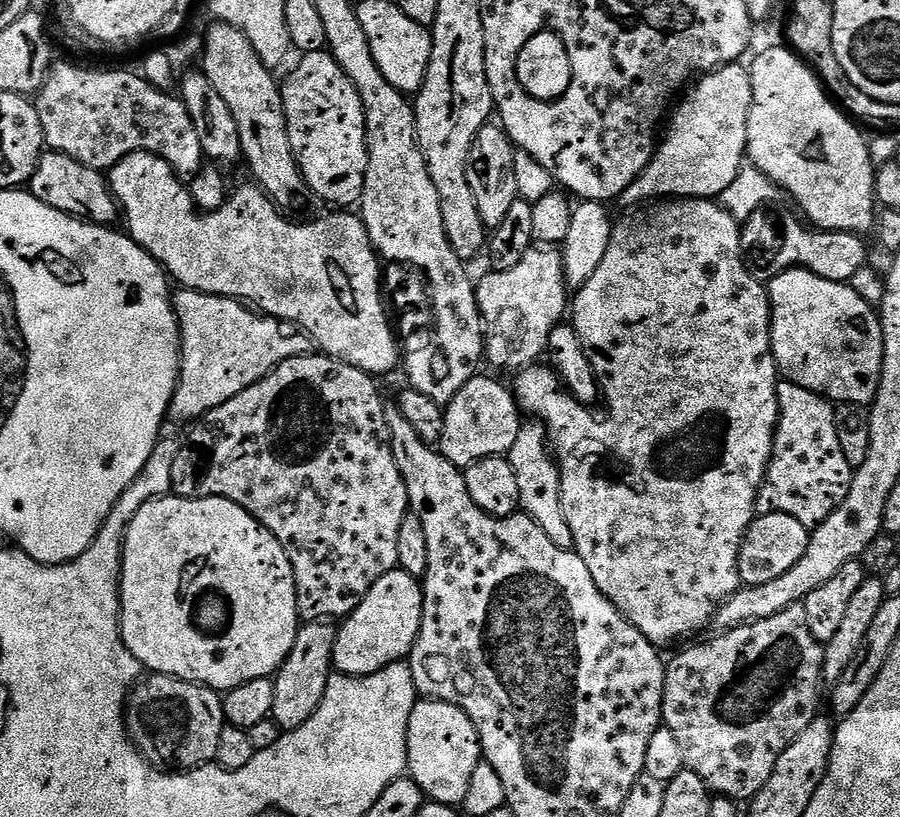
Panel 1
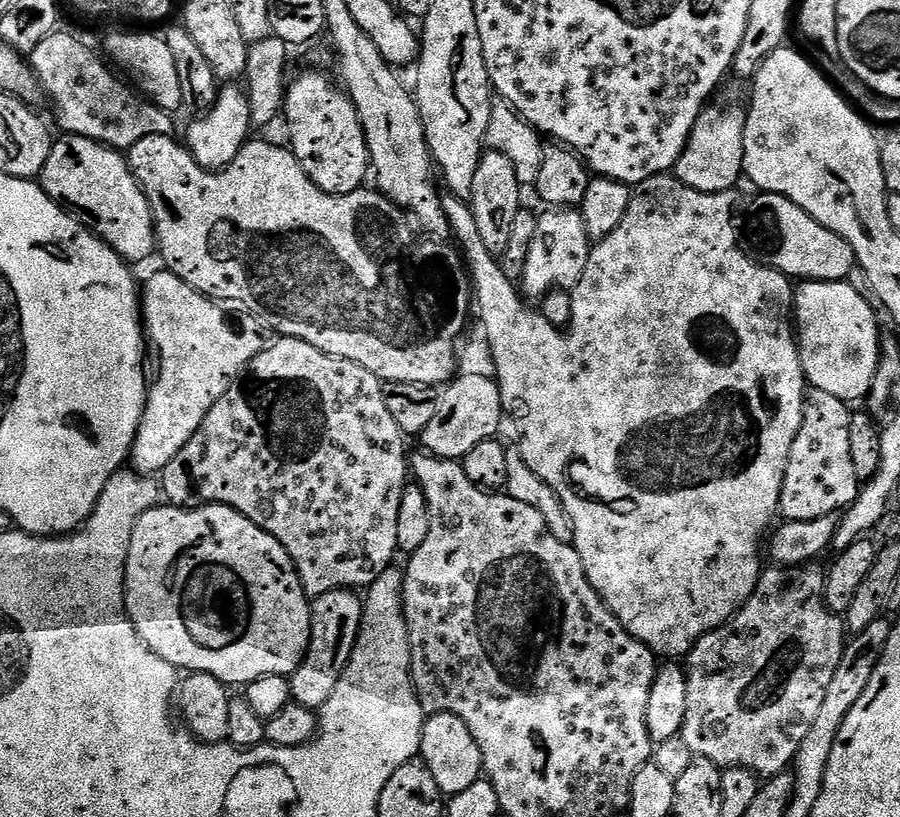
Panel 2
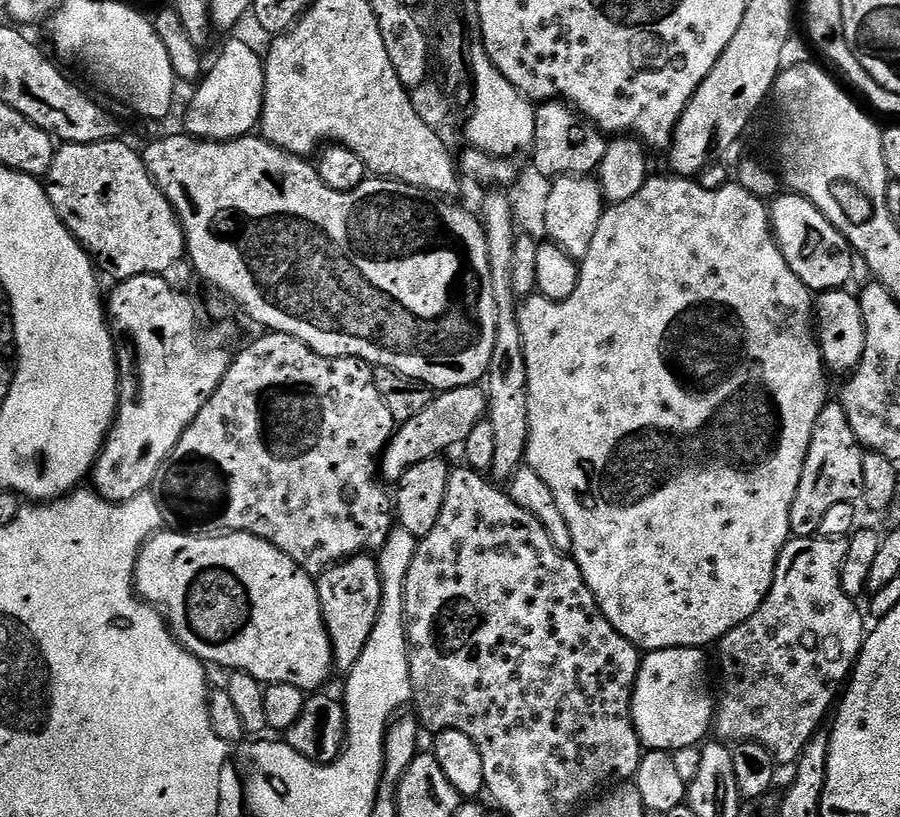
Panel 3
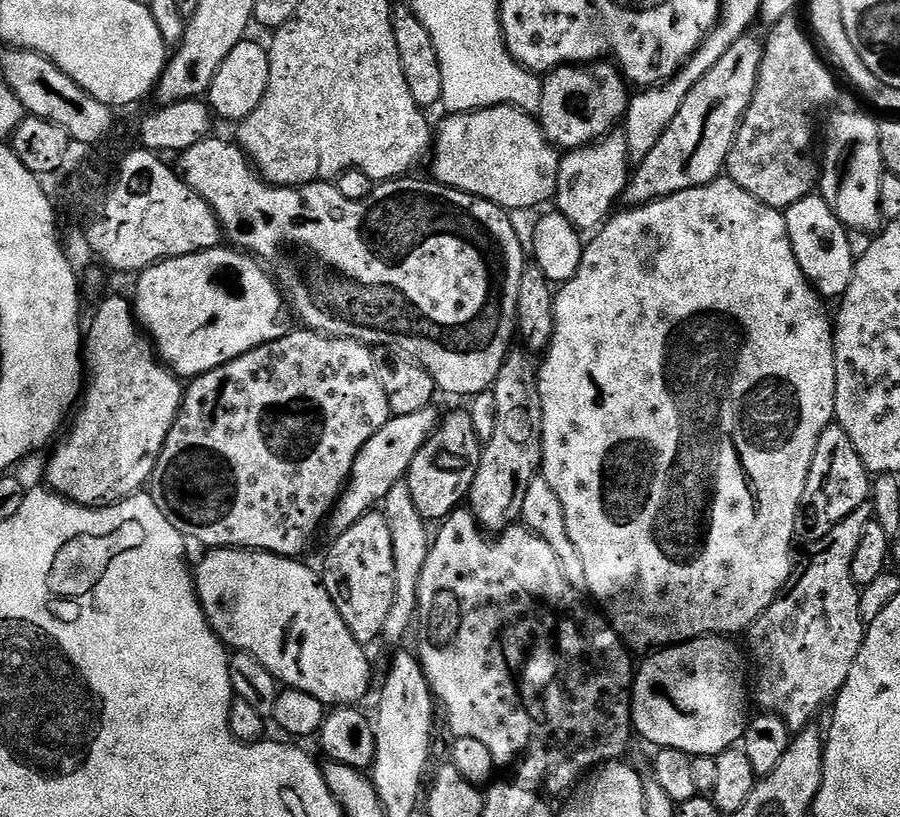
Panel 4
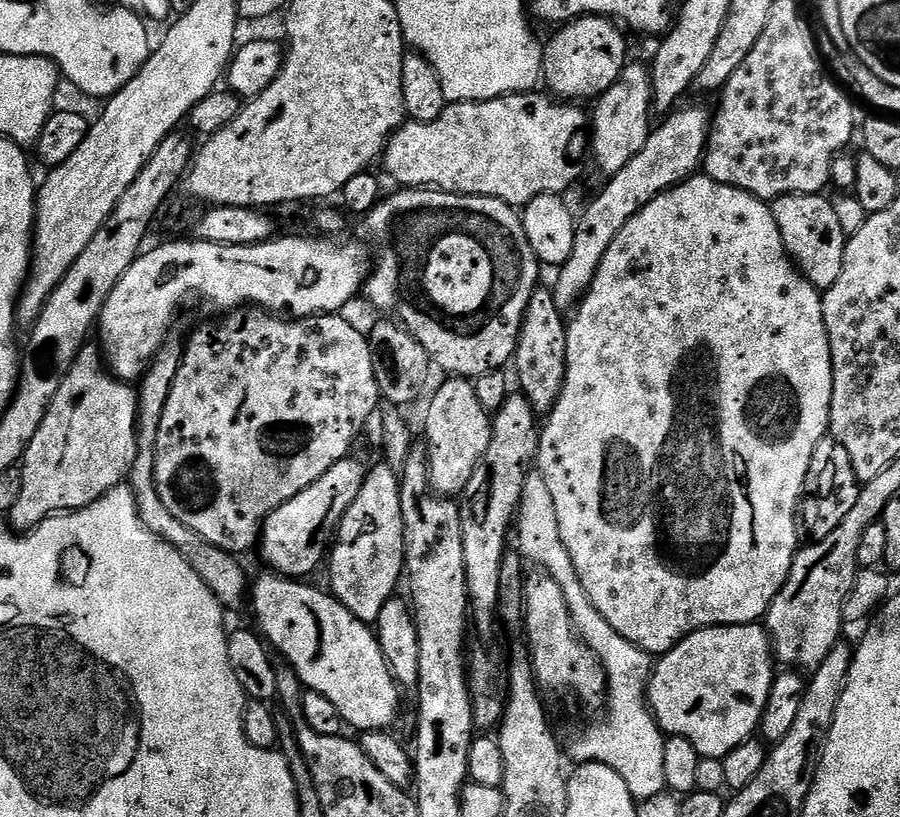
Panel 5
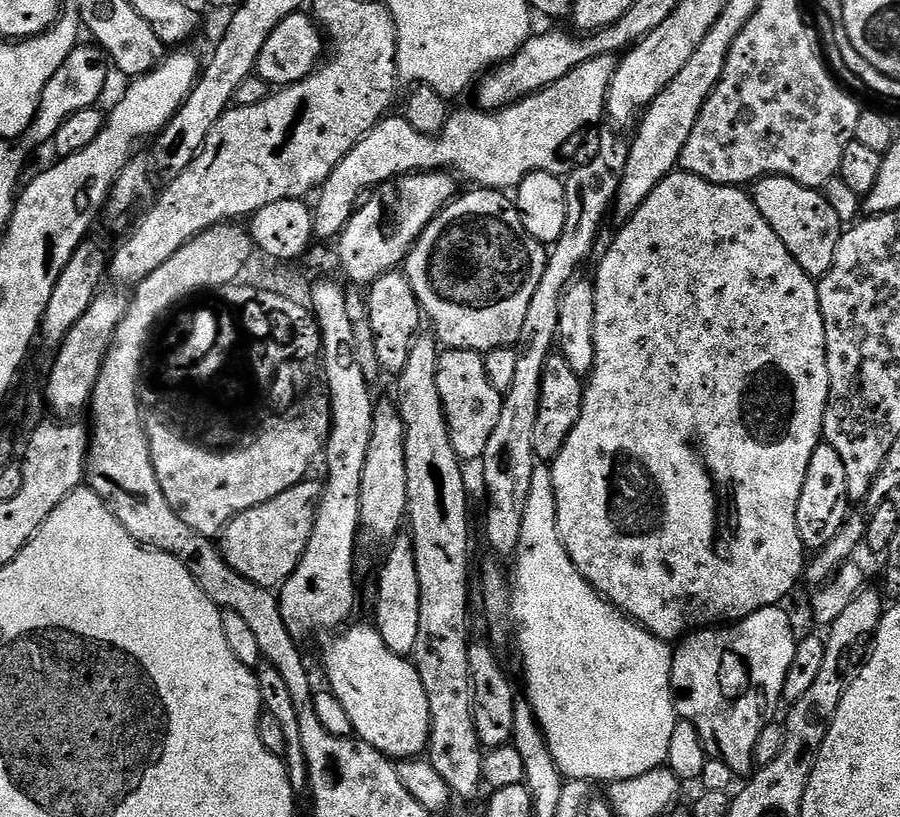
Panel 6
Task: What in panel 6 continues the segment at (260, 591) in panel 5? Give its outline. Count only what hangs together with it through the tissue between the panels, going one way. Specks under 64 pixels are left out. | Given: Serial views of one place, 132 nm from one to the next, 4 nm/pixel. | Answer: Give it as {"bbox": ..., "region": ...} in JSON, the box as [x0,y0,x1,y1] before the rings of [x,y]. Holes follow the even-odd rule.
{"bbox":[324,623,432,762],"region":[[[371,623],[355,624],[345,627],[336,634],[341,636],[334,637],[324,648],[327,687],[342,702],[342,710],[350,714],[352,731],[359,739],[396,762],[419,757],[427,749],[432,719],[415,663],[394,654]]]}

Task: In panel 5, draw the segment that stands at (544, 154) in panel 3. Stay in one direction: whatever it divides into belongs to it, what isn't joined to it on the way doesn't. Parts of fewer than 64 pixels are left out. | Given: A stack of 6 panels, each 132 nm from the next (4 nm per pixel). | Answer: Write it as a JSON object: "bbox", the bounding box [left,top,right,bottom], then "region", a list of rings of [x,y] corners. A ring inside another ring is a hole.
{"bbox":[543,16,629,102],"region":[[[578,16],[574,20],[569,20],[566,24],[561,24],[555,29],[556,32],[544,44],[544,75],[543,83],[548,83],[547,91],[553,97],[564,102],[584,102],[589,100],[595,102],[599,100],[614,82],[620,80],[620,75],[625,64],[629,63],[628,44],[624,41],[621,25],[617,21],[606,16]]]}

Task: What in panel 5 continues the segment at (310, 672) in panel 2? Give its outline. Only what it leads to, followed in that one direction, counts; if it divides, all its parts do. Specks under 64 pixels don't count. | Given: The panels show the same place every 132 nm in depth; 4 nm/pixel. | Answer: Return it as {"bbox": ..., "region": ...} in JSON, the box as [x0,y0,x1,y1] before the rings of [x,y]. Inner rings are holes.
{"bbox":[326,462,406,626],"region":[[[387,462],[379,463],[367,469],[362,490],[358,490],[358,498],[354,498],[354,502],[340,519],[339,529],[326,560],[327,587],[332,595],[338,602],[342,602],[342,606],[346,606],[346,610],[350,610],[350,614],[354,614],[354,618],[369,626],[375,625],[378,614],[382,614],[382,606],[386,606],[386,602],[390,602],[397,595],[396,587],[402,584],[402,577],[406,572],[400,478]]]}

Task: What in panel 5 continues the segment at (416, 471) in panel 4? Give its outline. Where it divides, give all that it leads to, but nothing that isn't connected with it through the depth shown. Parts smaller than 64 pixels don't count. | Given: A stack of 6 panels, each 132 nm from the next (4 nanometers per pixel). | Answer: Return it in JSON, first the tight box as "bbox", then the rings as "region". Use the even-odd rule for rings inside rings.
{"bbox":[424,378,492,497],"region":[[[448,378],[432,396],[424,416],[424,436],[428,449],[428,477],[438,496],[463,497],[476,465],[484,459],[492,437],[492,416],[484,409],[471,379]]]}

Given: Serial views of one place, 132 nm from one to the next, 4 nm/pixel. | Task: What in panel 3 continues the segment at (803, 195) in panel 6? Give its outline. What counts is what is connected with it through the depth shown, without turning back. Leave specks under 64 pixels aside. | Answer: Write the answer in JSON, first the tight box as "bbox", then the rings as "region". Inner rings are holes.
{"bbox":[770,194,866,374],"region":[[[795,194],[777,195],[771,201],[770,215],[776,245],[782,250],[790,270],[794,270],[794,274],[798,274],[801,282],[813,293],[824,292],[821,296],[817,295],[814,300],[814,324],[818,329],[820,353],[824,356],[825,365],[831,371],[833,368],[836,372],[844,372],[843,374],[852,373],[866,350],[866,326],[862,318],[862,306],[853,293],[851,296],[848,292],[828,292],[831,288],[840,288],[844,283],[847,285],[851,281],[851,256],[853,251],[851,246],[848,245],[848,240],[805,196]]]}

